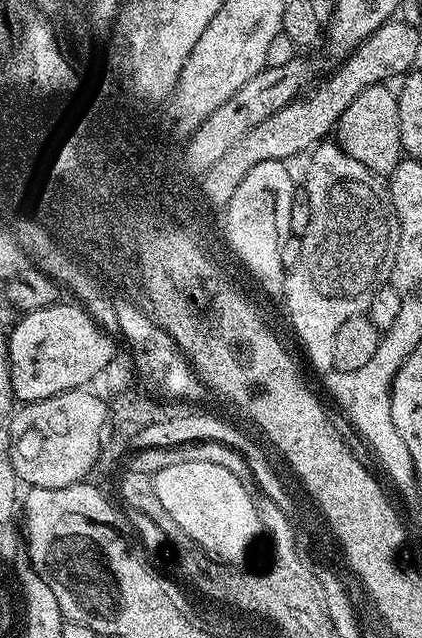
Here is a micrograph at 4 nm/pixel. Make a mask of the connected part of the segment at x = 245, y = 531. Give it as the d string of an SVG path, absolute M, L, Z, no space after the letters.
M188 457L181 464L167 465L153 474L155 497L163 509L175 517L175 525L182 536L194 539L196 546L206 555L224 564L240 564L241 558L263 535L254 496L249 495L239 477L230 470L210 462L196 462Z

